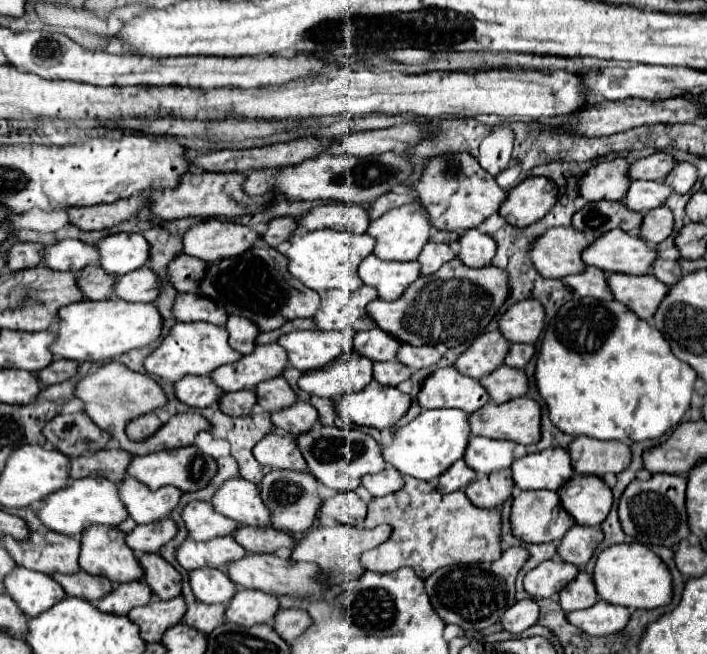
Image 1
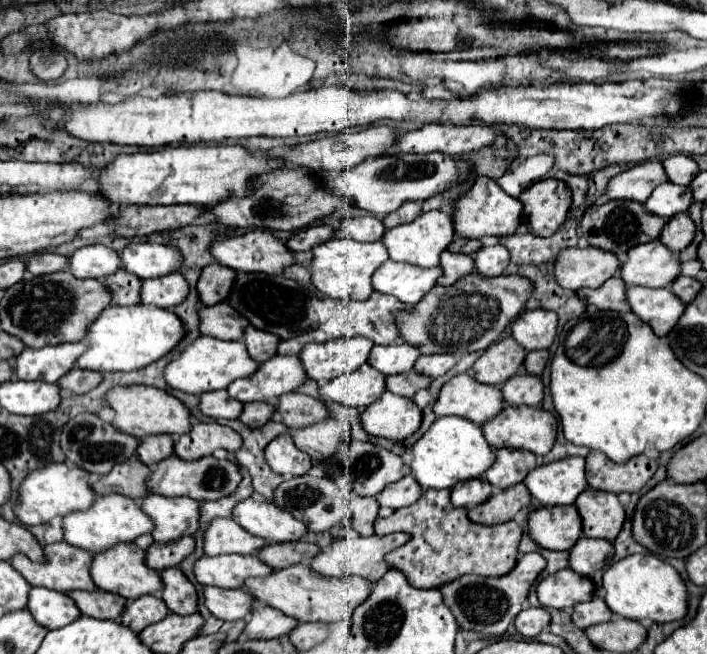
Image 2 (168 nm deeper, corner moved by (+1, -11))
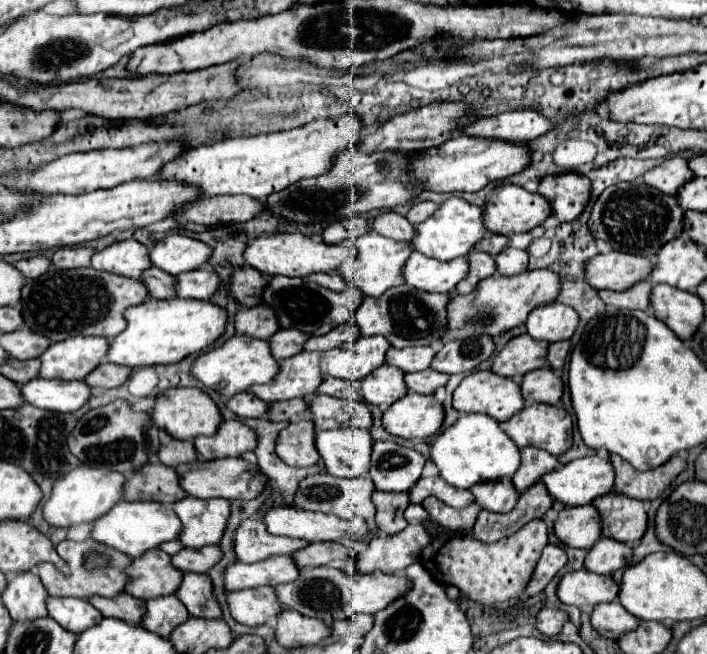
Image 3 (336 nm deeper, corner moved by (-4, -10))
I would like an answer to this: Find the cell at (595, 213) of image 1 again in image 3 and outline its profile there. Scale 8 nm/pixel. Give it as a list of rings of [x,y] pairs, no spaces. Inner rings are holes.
[[[642,180],[620,182],[616,186],[606,188],[598,196],[598,200],[592,206],[588,226],[594,238],[608,242],[618,252],[630,252],[630,254],[654,258],[666,242],[682,234],[684,210],[678,206],[676,196],[662,194],[652,186],[646,186]]]

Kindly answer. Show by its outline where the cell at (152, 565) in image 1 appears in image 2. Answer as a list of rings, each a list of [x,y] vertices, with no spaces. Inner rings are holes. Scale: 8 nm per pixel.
[[[177,567],[159,571],[159,577],[163,581],[163,601],[171,613],[191,615],[197,611],[195,587]]]

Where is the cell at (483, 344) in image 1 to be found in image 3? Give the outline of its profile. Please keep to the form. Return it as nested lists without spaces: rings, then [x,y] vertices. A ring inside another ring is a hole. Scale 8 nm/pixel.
[[[520,334],[512,338],[502,352],[496,354],[492,370],[496,374],[508,376],[508,378],[522,378],[524,374],[546,366],[546,354],[548,354],[548,342],[536,342],[534,338],[528,338],[528,334]]]

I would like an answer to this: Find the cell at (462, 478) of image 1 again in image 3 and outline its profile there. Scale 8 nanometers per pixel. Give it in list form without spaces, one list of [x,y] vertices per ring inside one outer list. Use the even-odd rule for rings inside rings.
[[[502,478],[496,482],[482,482],[470,488],[476,496],[476,504],[492,512],[510,512],[518,502],[518,490],[510,478]]]

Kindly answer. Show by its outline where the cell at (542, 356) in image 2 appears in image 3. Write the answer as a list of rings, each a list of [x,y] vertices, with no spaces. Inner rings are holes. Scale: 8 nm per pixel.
[[[562,340],[562,342],[550,344],[550,352],[548,352],[550,368],[554,368],[556,372],[560,372],[564,368],[564,362],[566,362],[568,352],[570,352],[570,340]]]

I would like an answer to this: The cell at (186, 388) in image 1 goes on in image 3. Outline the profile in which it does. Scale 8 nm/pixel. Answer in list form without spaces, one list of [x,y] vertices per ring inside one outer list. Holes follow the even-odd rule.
[[[242,392],[232,396],[230,400],[226,400],[226,406],[238,414],[238,416],[246,416],[246,418],[262,418],[268,412],[268,404],[262,402],[260,398],[254,398],[254,394],[250,392]]]

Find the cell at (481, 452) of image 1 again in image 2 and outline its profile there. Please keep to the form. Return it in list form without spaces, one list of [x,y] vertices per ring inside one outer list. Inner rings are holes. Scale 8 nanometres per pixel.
[[[495,449],[497,451],[497,463],[485,471],[485,479],[495,487],[495,489],[505,489],[515,483],[521,483],[529,471],[537,467],[535,455],[523,449]]]

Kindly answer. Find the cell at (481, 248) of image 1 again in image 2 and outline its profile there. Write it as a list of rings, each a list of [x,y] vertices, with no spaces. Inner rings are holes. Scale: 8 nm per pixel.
[[[503,245],[481,247],[481,251],[473,255],[473,261],[475,261],[475,271],[485,277],[503,275],[505,267],[509,265],[509,251]]]

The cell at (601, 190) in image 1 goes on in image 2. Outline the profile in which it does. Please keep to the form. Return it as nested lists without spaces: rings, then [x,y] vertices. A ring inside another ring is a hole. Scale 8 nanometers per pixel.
[[[647,161],[639,163],[619,175],[615,175],[607,187],[605,195],[609,201],[613,199],[629,199],[637,203],[645,203],[645,199],[651,195],[651,191],[659,185],[665,183],[665,171],[659,161]]]

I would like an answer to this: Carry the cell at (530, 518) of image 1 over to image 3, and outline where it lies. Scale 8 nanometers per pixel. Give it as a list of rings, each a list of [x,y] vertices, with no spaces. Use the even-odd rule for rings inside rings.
[[[592,504],[564,508],[554,524],[554,534],[566,546],[588,550],[602,538],[602,522],[598,518],[598,510]]]

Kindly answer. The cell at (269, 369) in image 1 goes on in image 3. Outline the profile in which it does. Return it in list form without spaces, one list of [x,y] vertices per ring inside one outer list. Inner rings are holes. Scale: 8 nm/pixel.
[[[300,352],[286,358],[280,362],[280,374],[272,382],[252,386],[250,392],[268,404],[310,396],[324,382],[320,360],[322,352]]]

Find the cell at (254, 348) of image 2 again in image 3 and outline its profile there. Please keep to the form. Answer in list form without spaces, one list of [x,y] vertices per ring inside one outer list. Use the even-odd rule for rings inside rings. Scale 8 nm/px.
[[[278,330],[268,342],[270,342],[274,358],[284,360],[302,352],[302,346],[308,338],[310,334],[302,334],[300,330]]]

